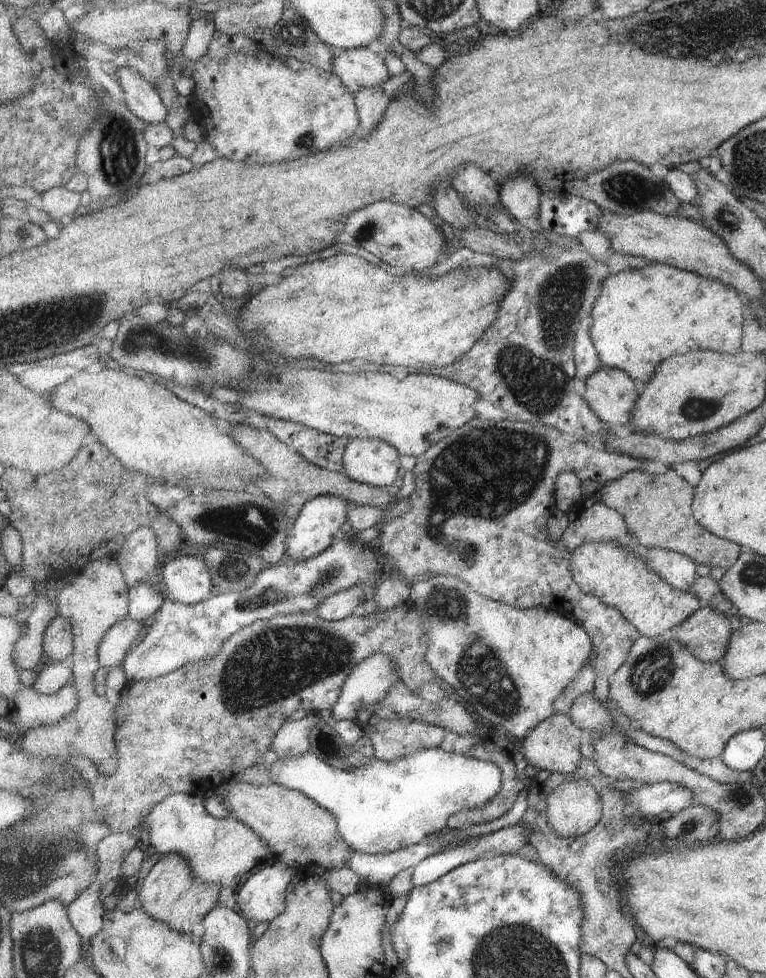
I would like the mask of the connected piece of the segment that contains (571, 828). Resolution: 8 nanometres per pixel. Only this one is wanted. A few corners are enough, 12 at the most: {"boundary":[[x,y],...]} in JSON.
{"boundary":[[576,778],[547,799],[550,830],[582,839],[605,806],[589,781]]}

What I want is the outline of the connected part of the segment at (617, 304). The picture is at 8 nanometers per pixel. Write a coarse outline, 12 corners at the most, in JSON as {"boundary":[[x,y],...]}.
{"boundary":[[656,263],[612,276],[589,334],[648,385],[692,350],[740,351],[742,300]]}

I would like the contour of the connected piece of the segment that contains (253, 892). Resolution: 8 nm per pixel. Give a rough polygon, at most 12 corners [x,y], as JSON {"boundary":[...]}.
{"boundary":[[276,861],[239,892],[253,925],[287,910],[299,869]]}

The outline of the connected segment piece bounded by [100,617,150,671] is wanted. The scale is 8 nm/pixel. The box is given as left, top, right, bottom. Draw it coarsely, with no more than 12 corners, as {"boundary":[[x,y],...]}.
{"boundary":[[129,617],[102,642],[102,664],[126,665],[128,654],[147,636],[149,623]]}

